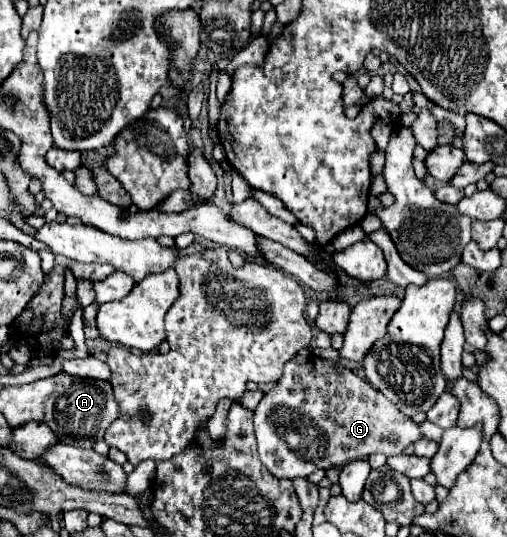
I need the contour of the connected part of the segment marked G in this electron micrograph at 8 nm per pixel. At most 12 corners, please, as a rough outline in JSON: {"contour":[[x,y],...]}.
{"contour":[[286,362],[254,410],[260,460],[308,478],[420,426],[352,370]]}

